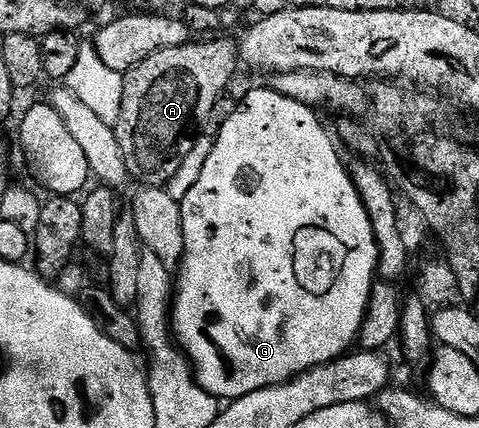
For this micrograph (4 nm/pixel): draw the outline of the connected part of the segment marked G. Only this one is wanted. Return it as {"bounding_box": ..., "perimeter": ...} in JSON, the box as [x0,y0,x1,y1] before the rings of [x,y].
{"bounding_box":[171,90,377,401],"perimeter":[[[275,90],[251,92],[238,105],[237,111],[226,117],[221,132],[213,139],[211,157],[207,157],[207,165],[203,165],[199,181],[191,185],[191,193],[187,193],[181,202],[185,252],[175,275],[175,294],[171,299],[171,334],[177,346],[185,352],[193,369],[193,378],[214,400],[232,401],[247,393],[255,393],[255,389],[267,389],[271,385],[285,383],[319,365],[330,363],[332,359],[346,354],[358,342],[361,334],[361,325],[369,310],[371,284],[377,270],[377,243],[369,228],[367,209],[353,184],[350,168],[341,164],[337,156],[338,144],[330,132],[330,136],[325,132],[317,115],[318,112],[306,103],[283,97]]]}

